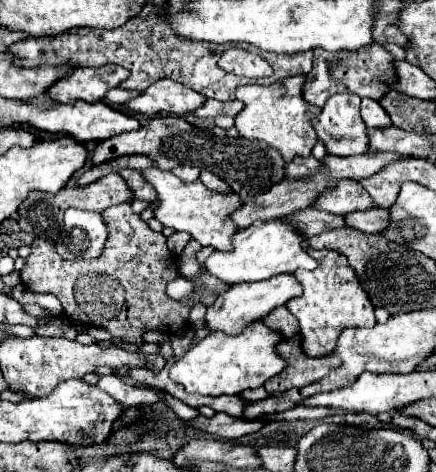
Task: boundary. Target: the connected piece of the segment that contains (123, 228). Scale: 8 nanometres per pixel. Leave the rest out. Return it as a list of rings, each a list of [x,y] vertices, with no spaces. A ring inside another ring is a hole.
[[[118,204],[102,212],[110,228],[110,238],[106,242],[106,252],[96,260],[62,260],[54,244],[36,238],[32,242],[32,252],[20,270],[22,284],[32,292],[54,294],[64,308],[64,314],[84,326],[96,326],[108,330],[114,338],[128,344],[142,344],[142,334],[148,330],[178,332],[184,330],[188,314],[194,304],[204,304],[206,308],[214,304],[218,294],[230,286],[202,272],[198,280],[192,280],[194,294],[190,300],[178,302],[166,294],[166,284],[178,276],[178,258],[168,250],[166,238],[148,228],[148,224],[132,212],[130,204]]]

